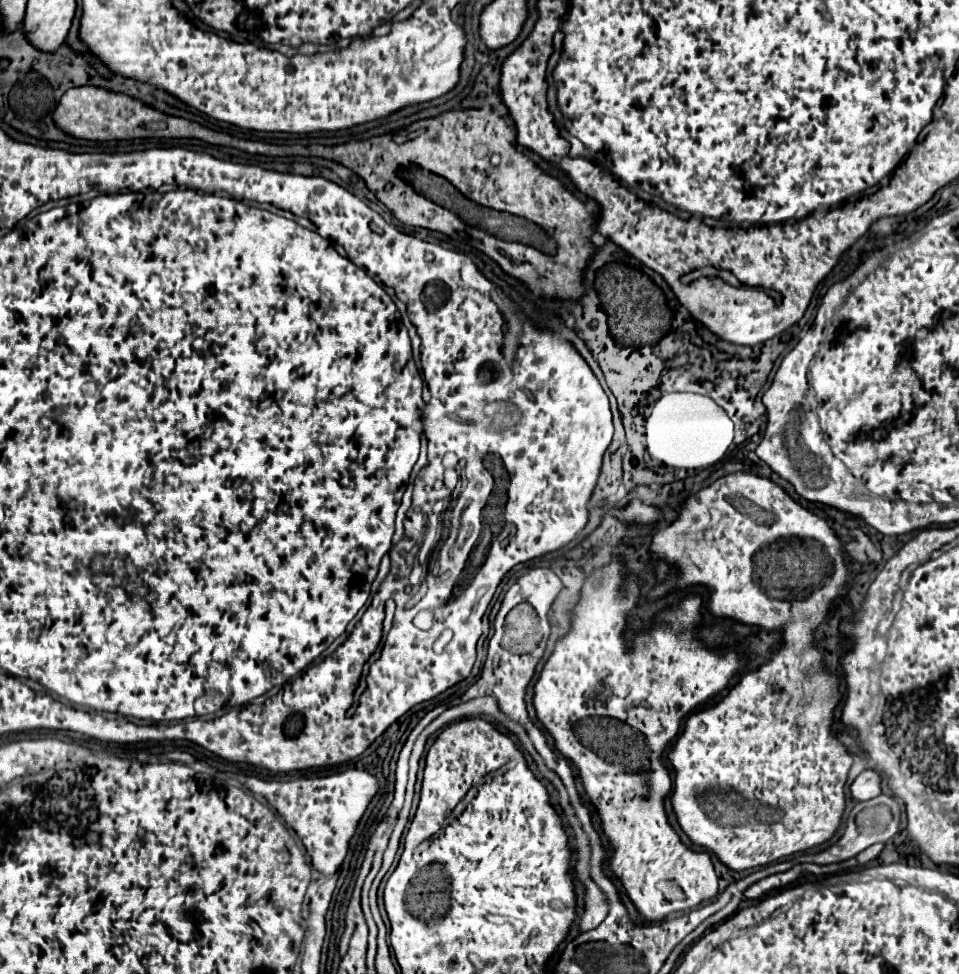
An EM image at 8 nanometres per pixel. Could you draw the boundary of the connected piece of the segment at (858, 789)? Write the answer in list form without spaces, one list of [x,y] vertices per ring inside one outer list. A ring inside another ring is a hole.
[[[866,769],[864,773],[860,773],[856,777],[856,781],[852,783],[850,791],[852,791],[852,797],[856,801],[868,801],[872,797],[878,797],[882,793],[882,777],[876,769]]]

